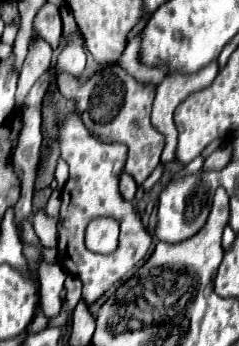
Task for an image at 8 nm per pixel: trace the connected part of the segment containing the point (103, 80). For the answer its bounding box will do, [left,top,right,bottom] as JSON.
[57,65,165,185]

